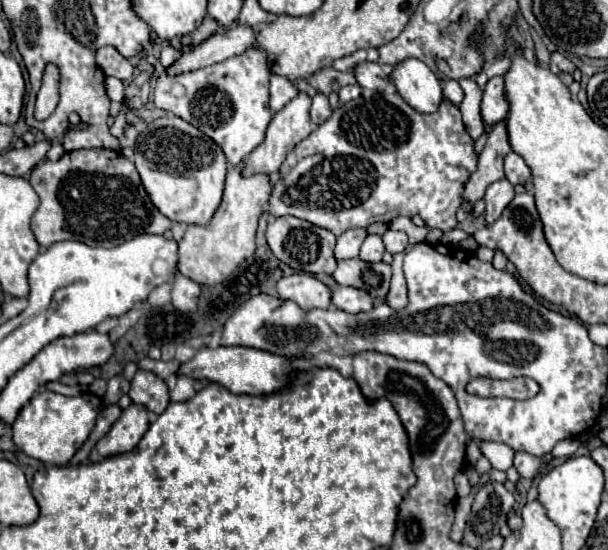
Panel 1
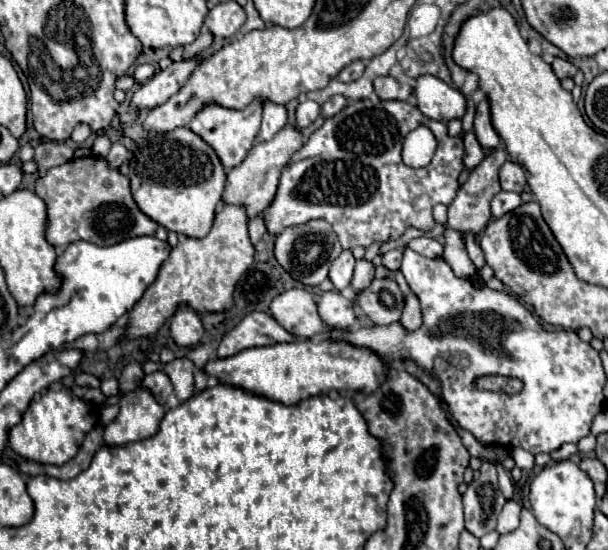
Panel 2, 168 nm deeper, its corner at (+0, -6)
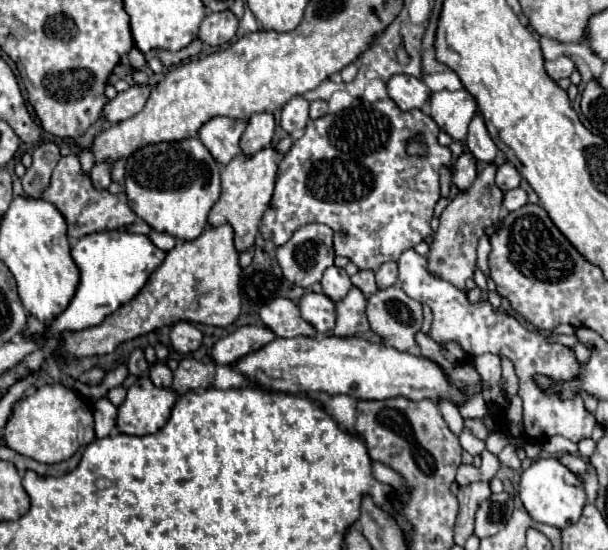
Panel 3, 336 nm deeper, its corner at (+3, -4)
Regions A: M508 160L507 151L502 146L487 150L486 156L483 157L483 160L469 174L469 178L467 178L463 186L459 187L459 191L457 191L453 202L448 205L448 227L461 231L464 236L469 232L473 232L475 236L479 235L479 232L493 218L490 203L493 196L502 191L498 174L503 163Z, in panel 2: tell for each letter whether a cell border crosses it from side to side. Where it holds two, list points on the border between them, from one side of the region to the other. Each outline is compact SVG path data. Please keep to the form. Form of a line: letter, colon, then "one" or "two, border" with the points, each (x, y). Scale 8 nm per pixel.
A: one

